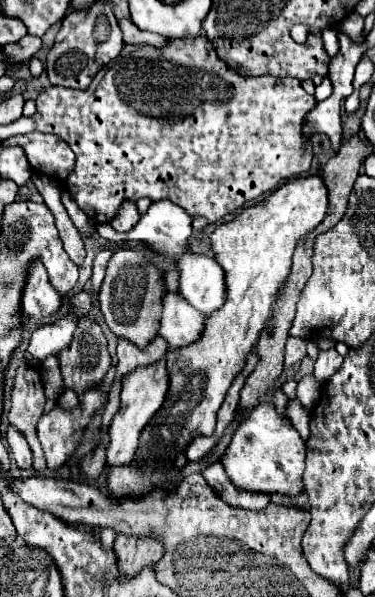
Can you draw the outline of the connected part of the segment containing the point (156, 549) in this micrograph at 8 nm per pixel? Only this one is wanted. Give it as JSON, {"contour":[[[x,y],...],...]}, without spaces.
{"contour":[[[118,533],[114,541],[114,549],[118,555],[118,569],[124,575],[134,575],[138,569],[158,563],[160,557],[164,555],[164,543],[150,537],[134,537],[134,535],[124,535]]]}

